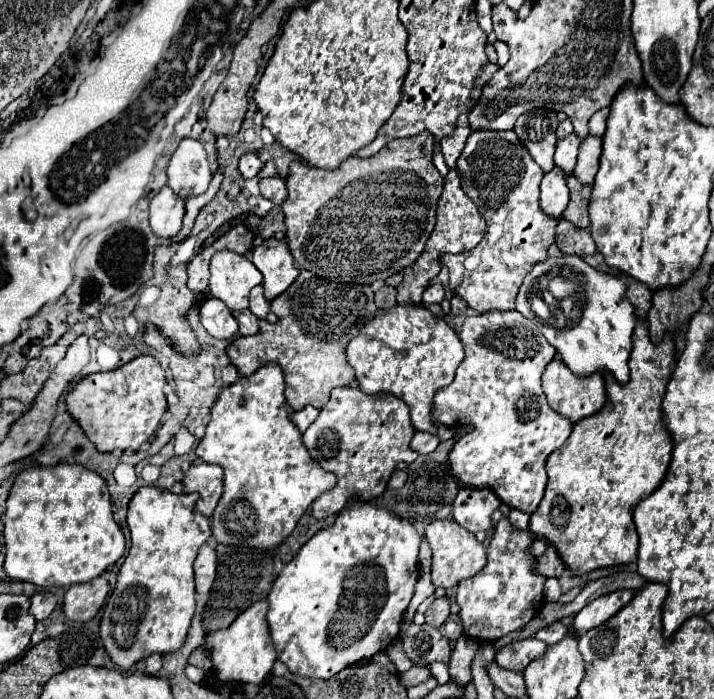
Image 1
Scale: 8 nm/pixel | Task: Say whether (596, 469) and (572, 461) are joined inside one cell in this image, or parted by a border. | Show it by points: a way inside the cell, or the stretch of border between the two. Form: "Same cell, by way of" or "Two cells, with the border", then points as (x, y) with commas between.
Same cell, by way of (568, 466)

